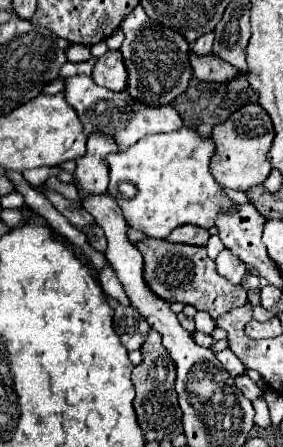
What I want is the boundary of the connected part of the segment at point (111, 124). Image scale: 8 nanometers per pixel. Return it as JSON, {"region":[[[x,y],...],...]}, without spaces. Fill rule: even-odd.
{"region":[[[72,76],[66,80],[66,100],[68,104],[78,112],[82,124],[84,124],[84,134],[106,134],[114,136],[116,144],[120,150],[134,146],[140,138],[148,134],[158,134],[158,132],[174,132],[182,126],[182,120],[178,112],[172,106],[146,106],[128,96],[128,92],[112,92],[108,88],[102,88],[94,84],[90,76]]]}

